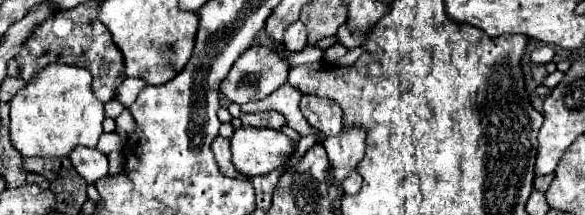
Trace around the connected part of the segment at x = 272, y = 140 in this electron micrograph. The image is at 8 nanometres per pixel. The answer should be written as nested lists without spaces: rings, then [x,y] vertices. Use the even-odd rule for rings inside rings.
[[[240,127],[230,139],[232,163],[242,175],[266,175],[294,153],[290,137],[268,127]]]

